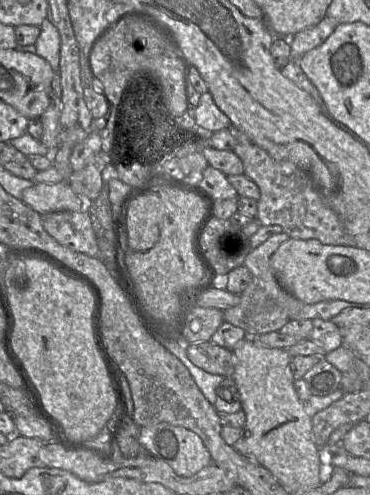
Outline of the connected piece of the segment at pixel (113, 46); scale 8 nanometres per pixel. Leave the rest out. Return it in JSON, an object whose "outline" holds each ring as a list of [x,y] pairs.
{"outline":[[[122,17],[94,43],[89,64],[95,81],[100,84],[100,90],[110,106],[107,124],[99,131],[101,150],[109,155],[109,163],[102,171],[103,183],[118,178],[116,165],[131,166],[133,163],[139,163],[145,167],[152,167],[165,156],[190,144],[190,139],[195,140],[194,136],[198,130],[196,121],[187,113],[188,68],[184,64],[180,50],[173,49],[150,24],[138,18]]]}

